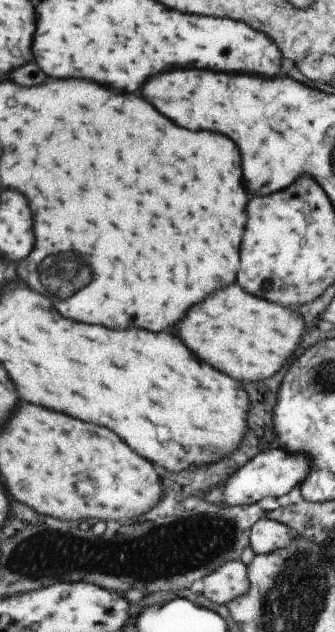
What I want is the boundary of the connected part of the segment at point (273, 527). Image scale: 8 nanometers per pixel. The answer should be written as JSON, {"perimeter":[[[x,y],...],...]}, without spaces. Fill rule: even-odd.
{"perimeter":[[[265,516],[252,526],[249,544],[256,555],[266,555],[289,546],[297,536],[290,526]]]}

